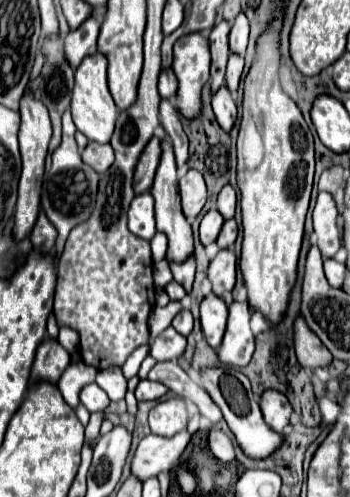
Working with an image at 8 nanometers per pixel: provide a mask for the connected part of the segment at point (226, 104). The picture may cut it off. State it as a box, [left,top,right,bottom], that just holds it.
[213,85,237,131]

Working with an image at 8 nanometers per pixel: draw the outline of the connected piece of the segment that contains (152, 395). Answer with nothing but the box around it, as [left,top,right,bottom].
[135,379,167,401]

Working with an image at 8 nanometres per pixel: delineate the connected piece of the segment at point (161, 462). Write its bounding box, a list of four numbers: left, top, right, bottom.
[131,431,191,481]

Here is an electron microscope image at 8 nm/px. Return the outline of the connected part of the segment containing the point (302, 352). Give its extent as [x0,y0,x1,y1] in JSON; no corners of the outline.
[293,315,333,371]

